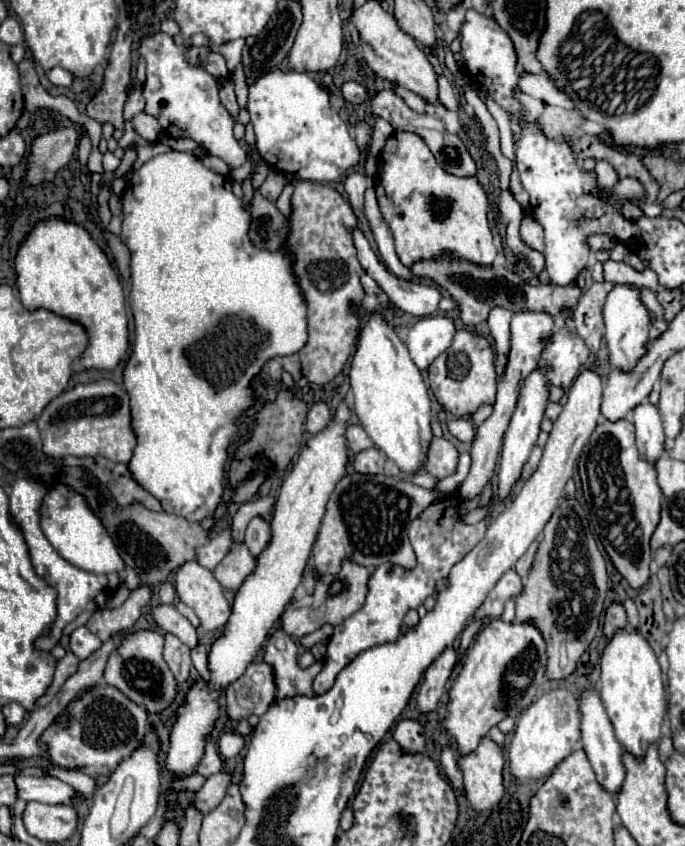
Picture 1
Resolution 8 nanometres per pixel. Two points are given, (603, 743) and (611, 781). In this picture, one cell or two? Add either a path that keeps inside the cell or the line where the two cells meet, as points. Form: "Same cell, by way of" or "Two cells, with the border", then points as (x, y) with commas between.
Same cell, by way of (611, 761)

